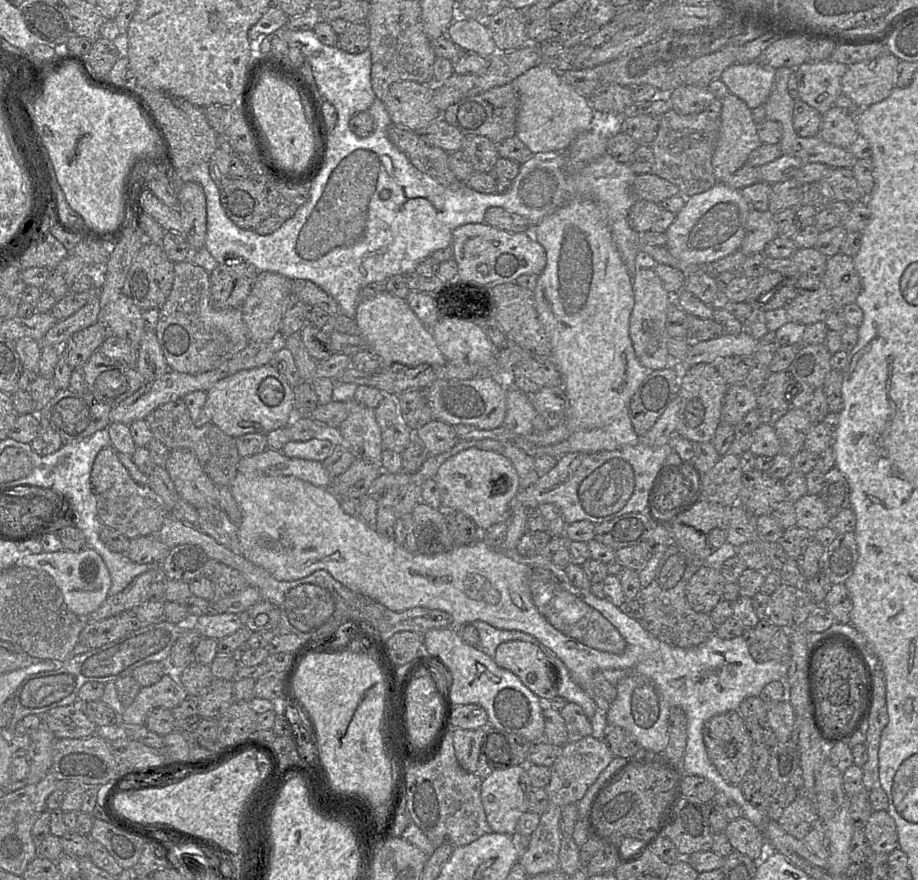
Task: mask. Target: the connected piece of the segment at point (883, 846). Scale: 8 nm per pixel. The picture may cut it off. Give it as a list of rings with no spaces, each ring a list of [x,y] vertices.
[[[873,811],[864,833],[874,853],[889,854],[899,847],[896,824],[888,811]]]

